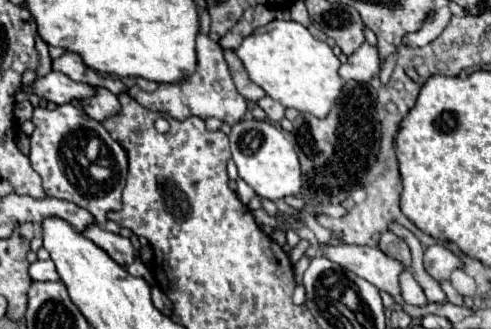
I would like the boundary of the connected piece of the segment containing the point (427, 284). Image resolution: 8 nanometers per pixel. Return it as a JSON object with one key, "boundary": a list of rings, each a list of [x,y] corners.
{"boundary":[[[392,222],[388,228],[390,228],[390,232],[394,232],[398,238],[402,238],[402,240],[408,244],[408,248],[410,248],[410,252],[412,252],[412,266],[410,266],[410,270],[412,270],[416,282],[424,288],[426,298],[428,298],[430,302],[434,302],[434,304],[446,304],[446,294],[442,292],[440,284],[438,284],[434,278],[430,278],[430,276],[426,274],[424,266],[422,266],[422,252],[424,252],[424,250],[422,250],[422,244],[418,242],[418,238],[416,238],[410,230],[406,230],[404,226],[400,226],[398,222]]]}

